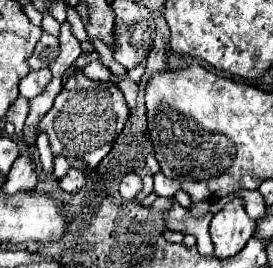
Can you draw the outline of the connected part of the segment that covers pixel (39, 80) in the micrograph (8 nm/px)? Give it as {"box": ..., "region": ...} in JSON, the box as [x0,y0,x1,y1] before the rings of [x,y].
{"box":[19,67,51,99],"region":[[[47,67],[39,71],[29,71],[19,81],[19,95],[25,99],[33,99],[37,93],[41,93],[41,89],[45,89],[49,81],[51,81],[51,71]]]}

